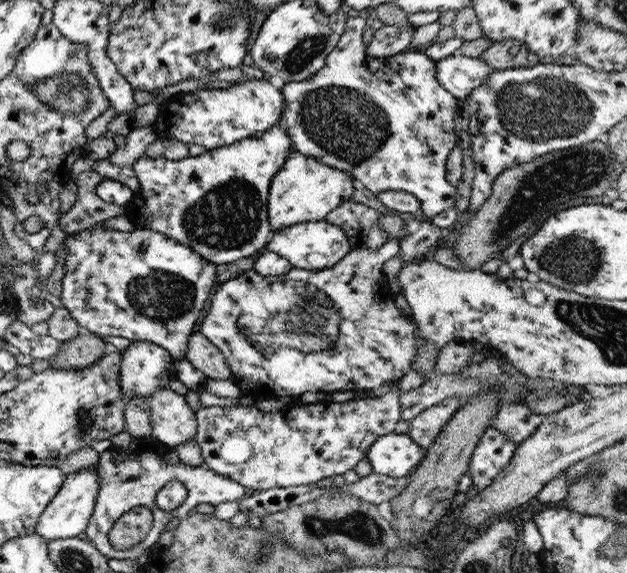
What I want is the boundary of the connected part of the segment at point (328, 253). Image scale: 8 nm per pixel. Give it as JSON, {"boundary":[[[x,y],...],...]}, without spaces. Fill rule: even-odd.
{"boundary":[[[322,220],[322,222],[300,222],[300,224],[286,226],[282,230],[276,230],[265,246],[265,250],[290,261],[293,268],[320,271],[334,267],[336,262],[342,261],[342,258],[345,258],[353,249],[351,239],[346,237],[340,226],[334,226]]]}

